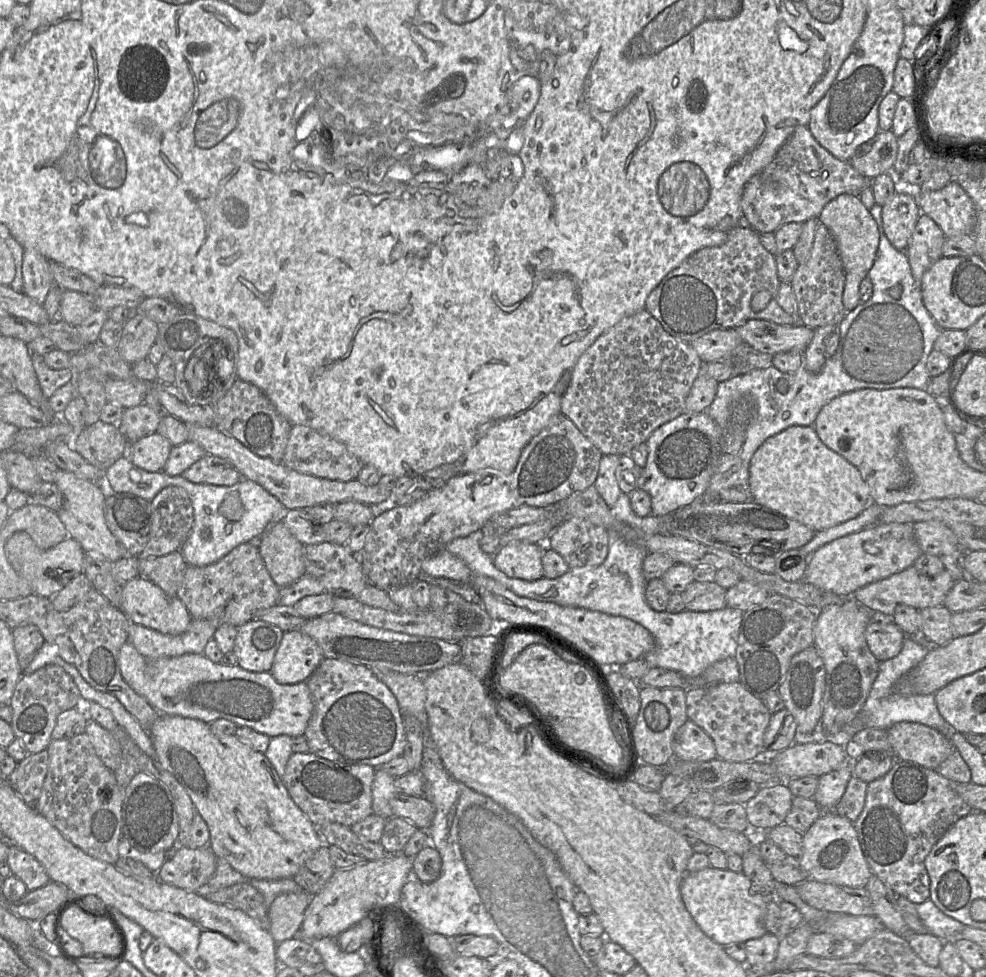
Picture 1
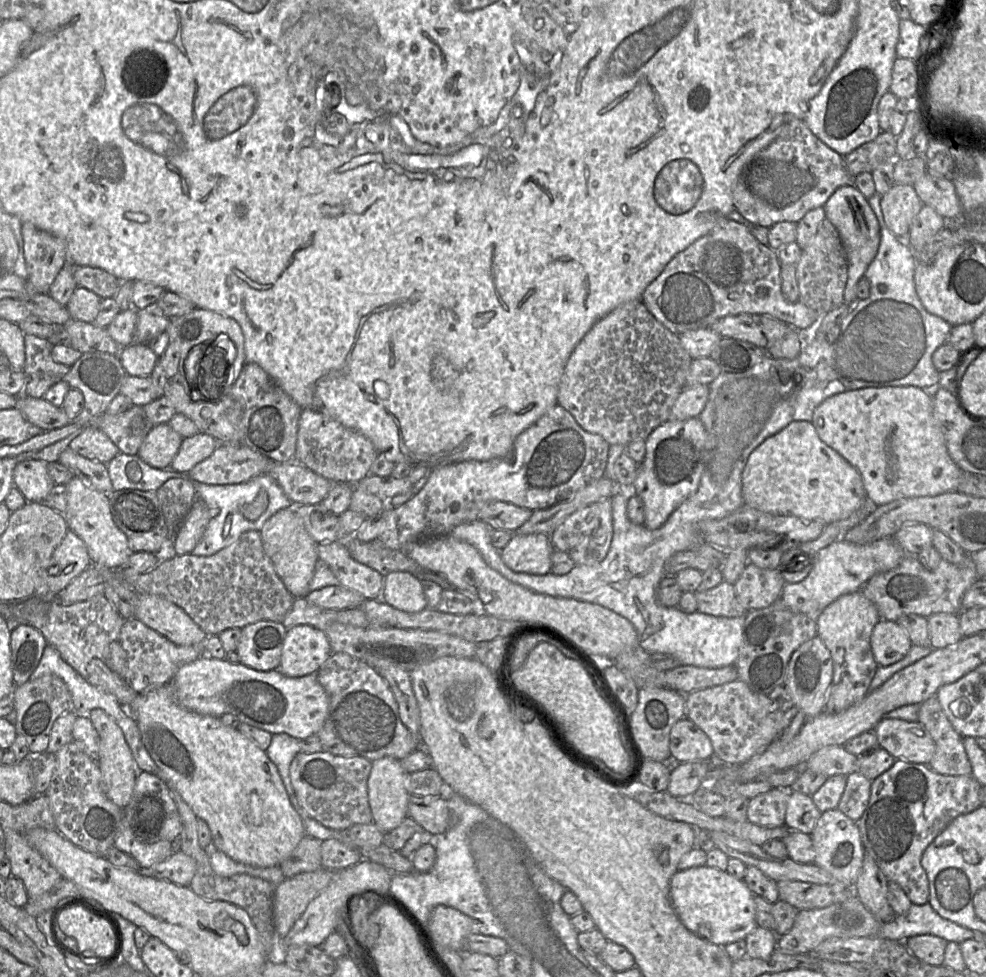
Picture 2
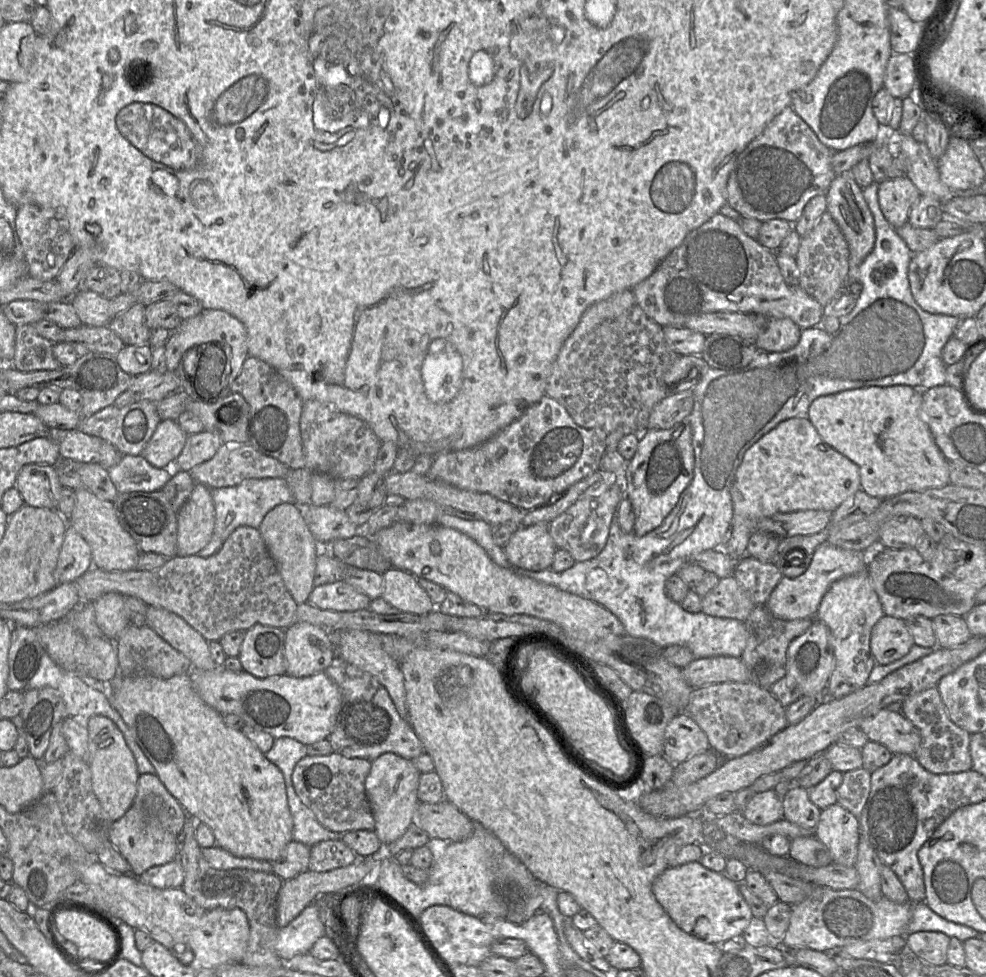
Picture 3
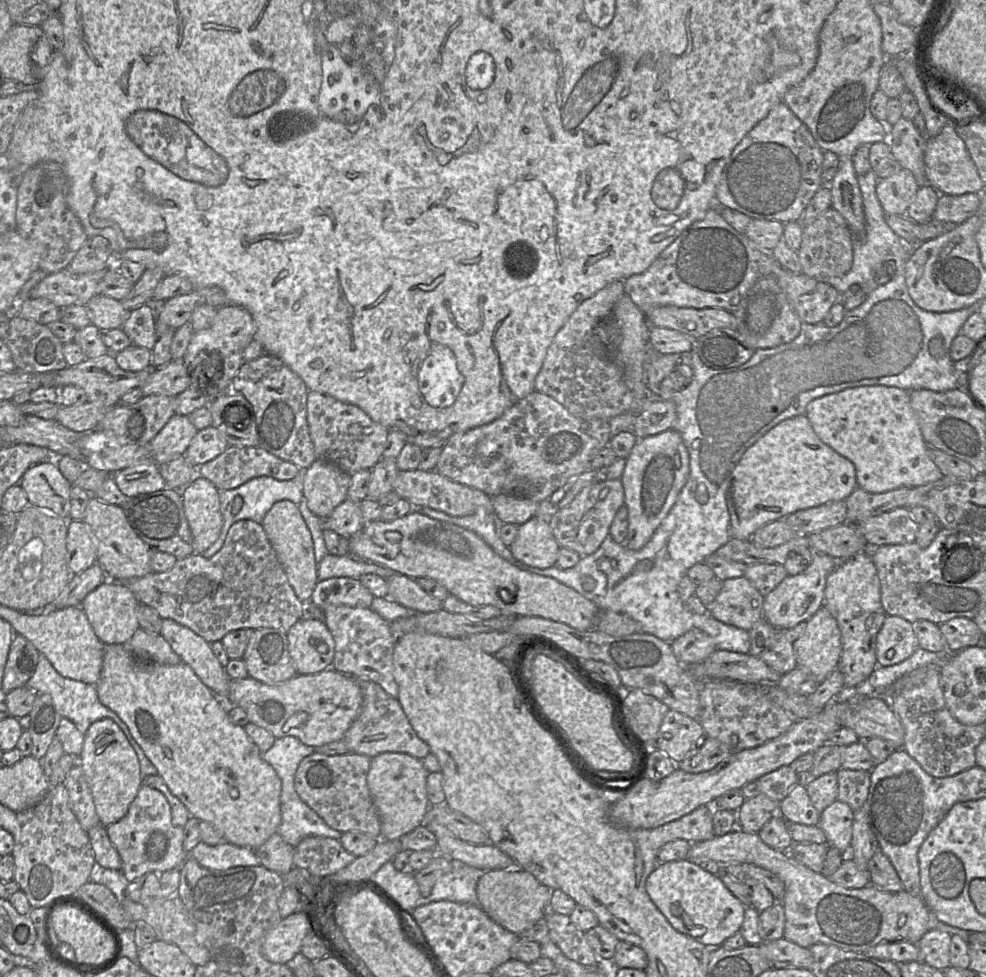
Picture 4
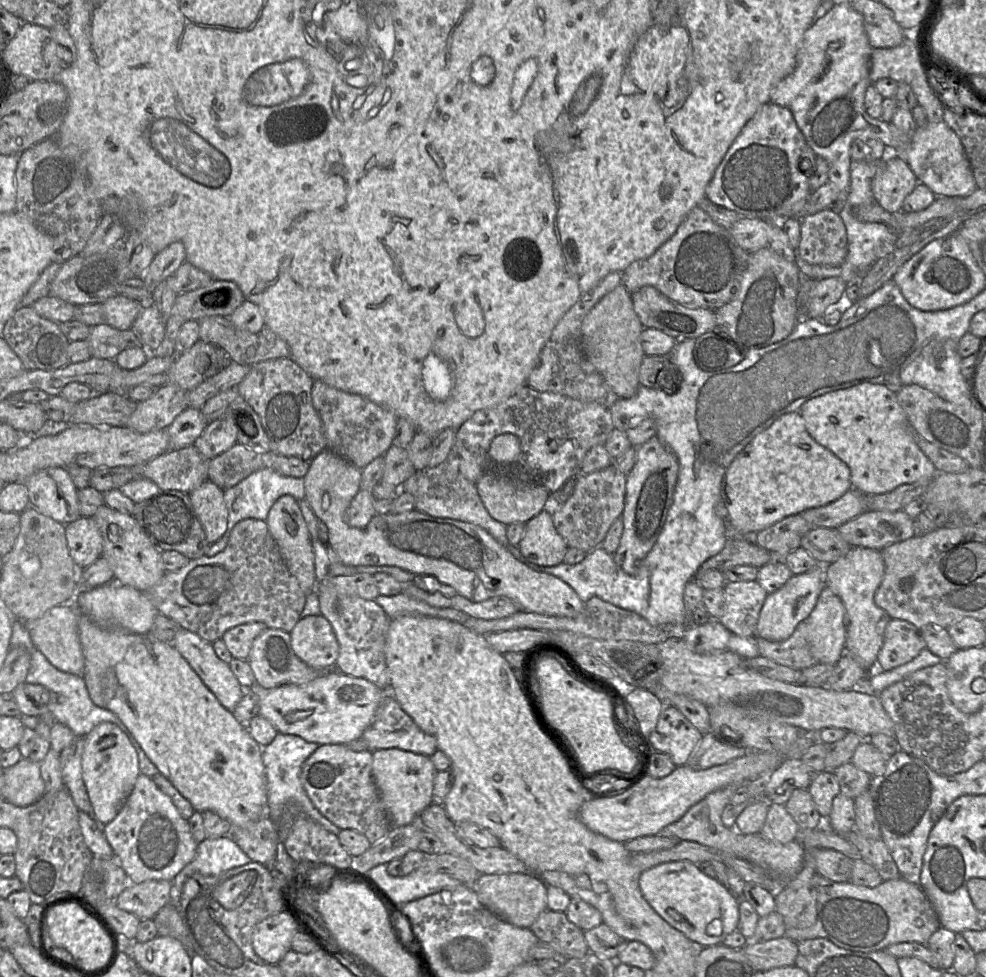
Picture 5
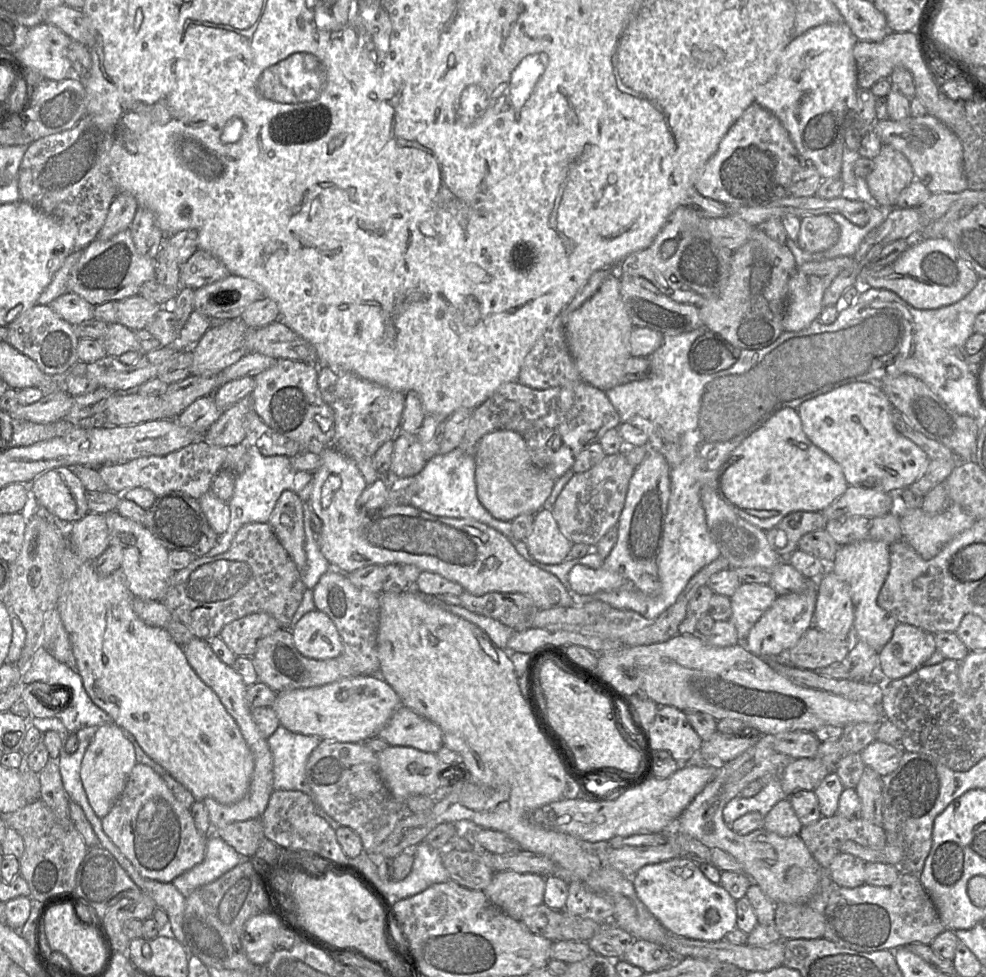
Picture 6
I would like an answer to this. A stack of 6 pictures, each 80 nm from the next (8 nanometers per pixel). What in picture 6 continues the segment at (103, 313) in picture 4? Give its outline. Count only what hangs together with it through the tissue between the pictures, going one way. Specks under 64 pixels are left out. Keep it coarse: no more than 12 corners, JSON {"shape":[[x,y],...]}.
{"shape":[[142,296],[119,300],[117,320],[134,331],[152,321],[161,306]]}

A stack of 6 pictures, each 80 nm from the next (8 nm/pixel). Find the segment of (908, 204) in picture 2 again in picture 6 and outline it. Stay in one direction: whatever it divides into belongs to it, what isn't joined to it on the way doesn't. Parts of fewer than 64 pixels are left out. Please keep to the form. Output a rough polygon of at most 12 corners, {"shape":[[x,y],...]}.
{"shape":[[883,144],[865,178],[881,207],[897,207],[916,179],[909,160]]}

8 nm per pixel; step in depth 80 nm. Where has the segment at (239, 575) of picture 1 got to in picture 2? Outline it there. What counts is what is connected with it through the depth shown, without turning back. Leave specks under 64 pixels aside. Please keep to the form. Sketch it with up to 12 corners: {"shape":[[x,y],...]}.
{"shape":[[247,531],[125,578],[209,636],[280,622],[295,598]]}

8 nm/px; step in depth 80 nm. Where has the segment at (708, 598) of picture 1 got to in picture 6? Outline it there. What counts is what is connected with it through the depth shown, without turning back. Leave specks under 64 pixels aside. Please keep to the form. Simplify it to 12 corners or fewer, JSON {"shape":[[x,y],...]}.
{"shape":[[741,583],[730,597],[739,641],[777,599],[768,584]]}

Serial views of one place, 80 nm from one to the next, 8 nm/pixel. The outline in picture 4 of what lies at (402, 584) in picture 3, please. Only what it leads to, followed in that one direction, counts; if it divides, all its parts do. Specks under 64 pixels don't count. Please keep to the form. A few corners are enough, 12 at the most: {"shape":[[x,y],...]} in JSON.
{"shape":[[412,578],[387,579],[388,597],[411,610],[443,609]]}

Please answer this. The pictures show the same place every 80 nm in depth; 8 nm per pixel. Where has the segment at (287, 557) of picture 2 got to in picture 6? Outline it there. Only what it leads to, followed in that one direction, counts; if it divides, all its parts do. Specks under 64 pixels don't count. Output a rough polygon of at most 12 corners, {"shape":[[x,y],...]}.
{"shape":[[285,490],[268,521],[301,571],[307,564],[303,504]]}

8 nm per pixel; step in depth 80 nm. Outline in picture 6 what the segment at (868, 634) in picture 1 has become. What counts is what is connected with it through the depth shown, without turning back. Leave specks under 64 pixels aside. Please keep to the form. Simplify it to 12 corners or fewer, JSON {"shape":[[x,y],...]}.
{"shape":[[898,623],[879,652],[886,681],[937,650],[934,634]]}

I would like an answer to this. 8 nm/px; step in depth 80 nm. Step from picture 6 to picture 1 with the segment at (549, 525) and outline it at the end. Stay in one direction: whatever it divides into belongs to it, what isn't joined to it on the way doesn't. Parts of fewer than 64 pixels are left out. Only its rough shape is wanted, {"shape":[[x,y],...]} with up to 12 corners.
{"shape":[[512,541],[493,555],[511,578],[544,577],[543,544]]}

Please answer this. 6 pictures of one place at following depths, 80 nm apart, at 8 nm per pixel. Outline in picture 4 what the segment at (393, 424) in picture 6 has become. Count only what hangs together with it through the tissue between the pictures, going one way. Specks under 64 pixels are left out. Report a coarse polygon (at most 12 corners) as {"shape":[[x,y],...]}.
{"shape":[[308,389],[317,459],[349,474],[382,458],[389,429]]}

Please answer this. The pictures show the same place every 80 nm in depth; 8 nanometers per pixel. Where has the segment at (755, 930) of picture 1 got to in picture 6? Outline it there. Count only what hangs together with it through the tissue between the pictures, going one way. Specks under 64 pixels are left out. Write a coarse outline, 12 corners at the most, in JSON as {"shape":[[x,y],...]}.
{"shape":[[699,866],[642,867],[635,892],[671,933],[718,941],[736,900]]}

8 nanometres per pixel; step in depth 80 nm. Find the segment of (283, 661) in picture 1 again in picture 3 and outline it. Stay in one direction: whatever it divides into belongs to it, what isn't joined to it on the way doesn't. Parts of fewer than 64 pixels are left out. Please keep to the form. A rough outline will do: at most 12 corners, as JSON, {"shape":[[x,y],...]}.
{"shape":[[285,630],[286,674],[324,672],[335,658],[329,631]]}

